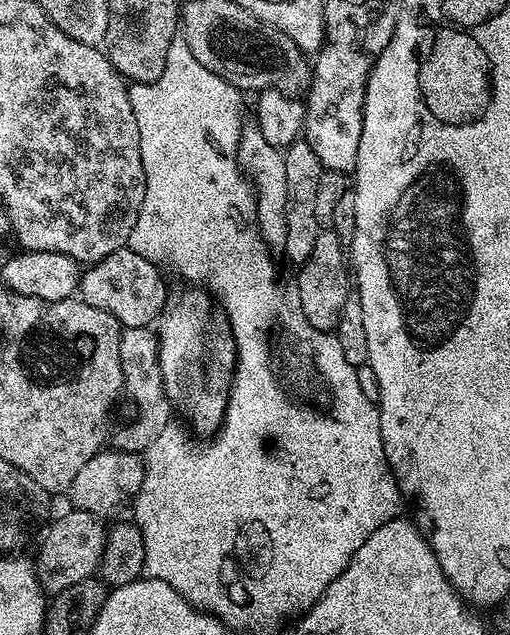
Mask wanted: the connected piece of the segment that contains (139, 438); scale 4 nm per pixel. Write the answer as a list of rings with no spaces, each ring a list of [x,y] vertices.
[[[126,327],[121,333],[120,345],[121,364],[125,374],[125,388],[128,395],[136,402],[137,415],[129,424],[117,430],[110,436],[110,446],[121,452],[135,452],[144,454],[152,442],[159,437],[159,433],[171,425],[173,406],[166,396],[163,377],[159,369],[159,349],[157,348],[156,330],[149,327]]]

